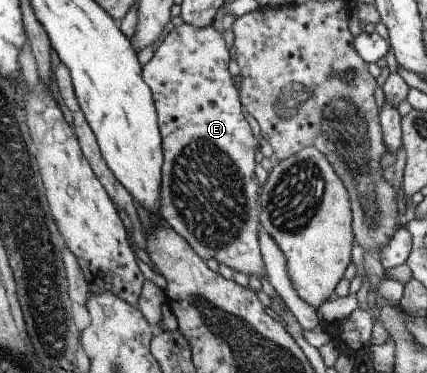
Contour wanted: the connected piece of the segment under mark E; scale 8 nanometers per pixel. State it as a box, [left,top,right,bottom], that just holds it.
[142,25,267,278]

